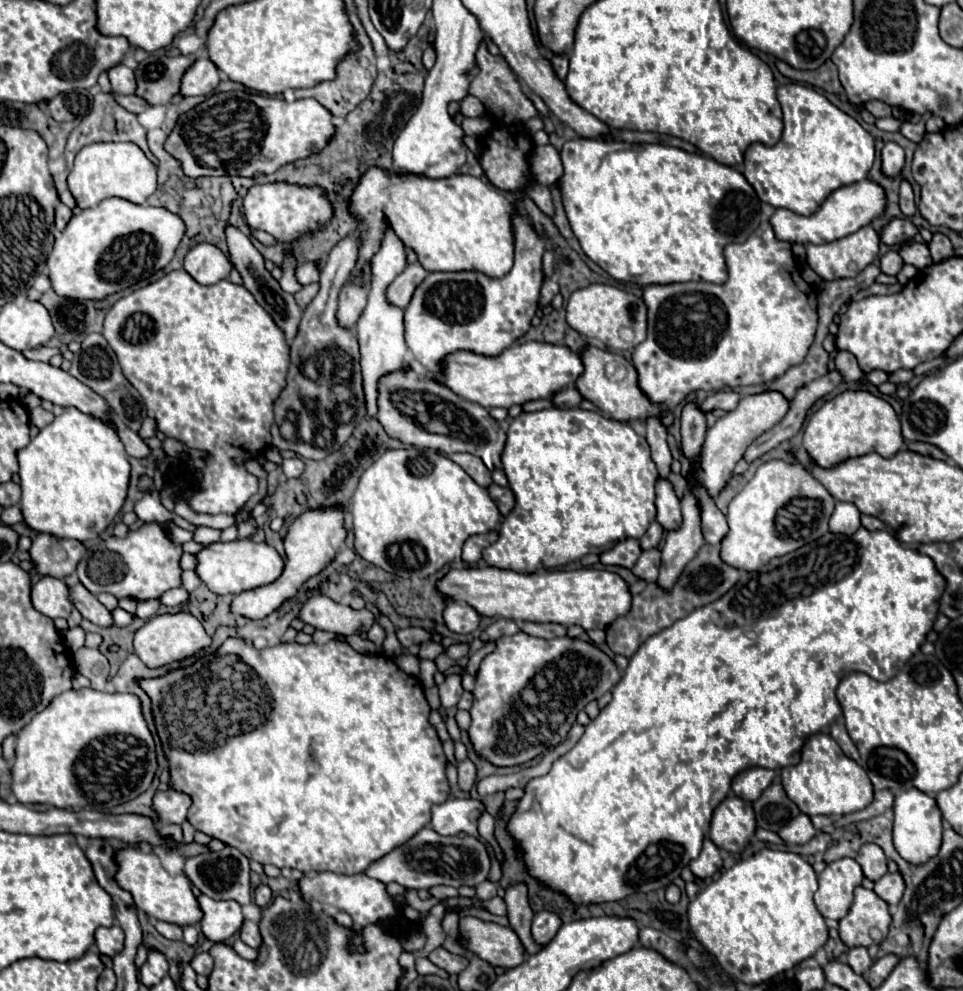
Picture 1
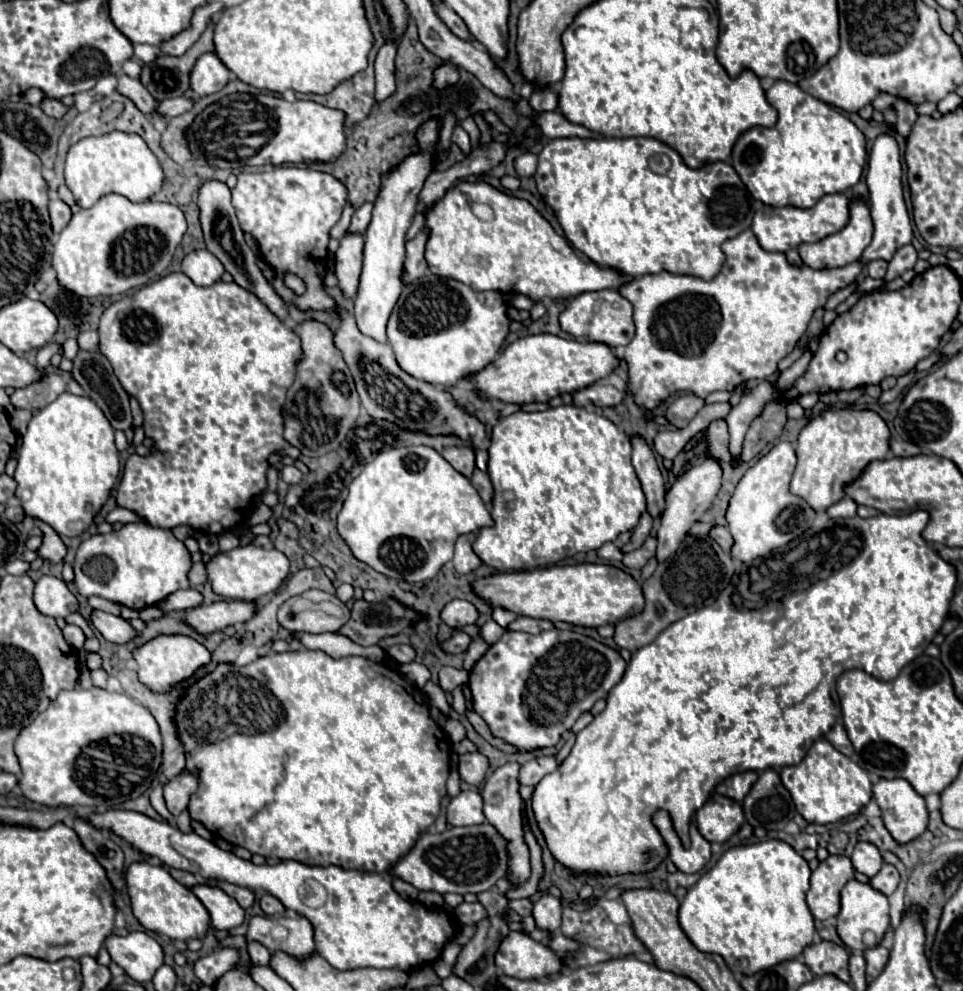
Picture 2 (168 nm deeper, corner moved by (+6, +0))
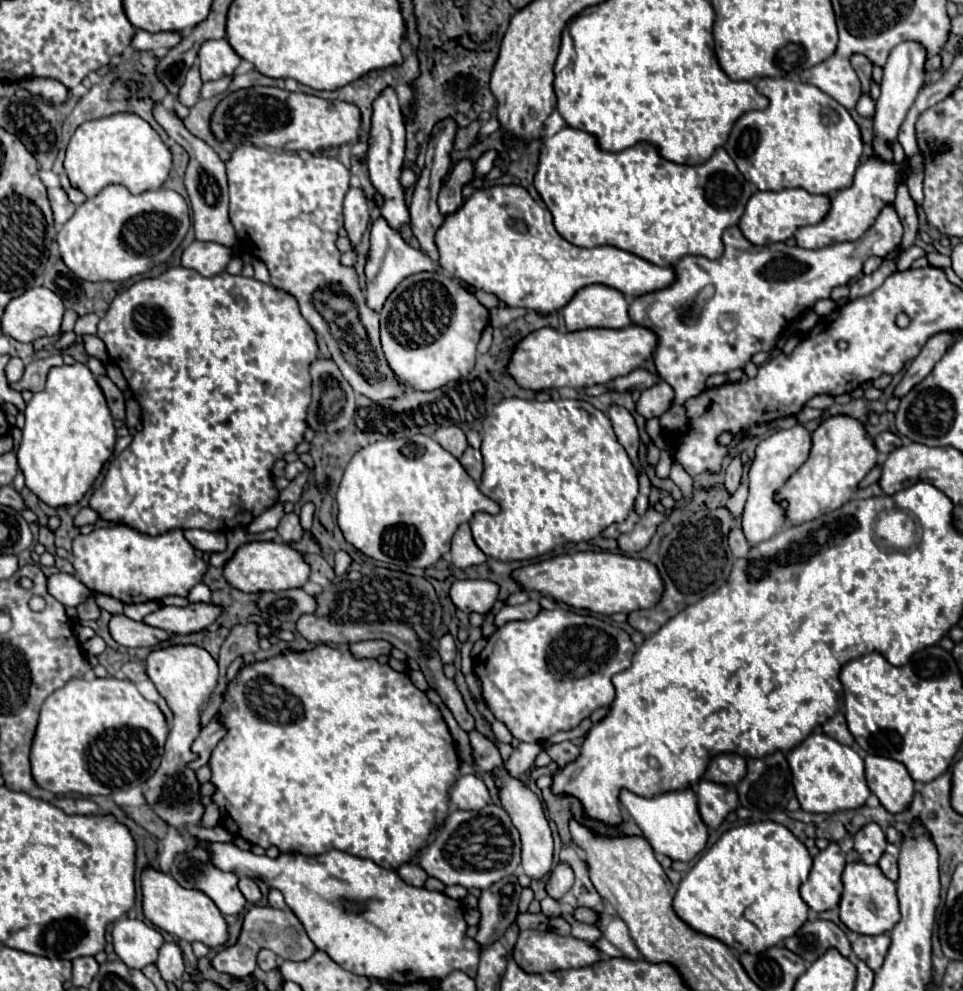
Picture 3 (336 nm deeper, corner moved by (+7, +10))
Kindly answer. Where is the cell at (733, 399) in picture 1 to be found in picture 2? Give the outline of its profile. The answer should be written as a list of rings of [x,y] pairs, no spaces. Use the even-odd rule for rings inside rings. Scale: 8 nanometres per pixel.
[[[686,394],[686,396],[680,396],[676,398],[670,406],[668,406],[668,412],[666,412],[666,418],[678,426],[678,428],[684,428],[688,426],[688,422],[696,416],[696,412],[700,408],[704,408],[704,398],[698,398],[694,394]]]

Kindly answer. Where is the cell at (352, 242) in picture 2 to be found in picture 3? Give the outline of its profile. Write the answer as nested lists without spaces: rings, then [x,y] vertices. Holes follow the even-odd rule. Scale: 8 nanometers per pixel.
[[[349,188],[343,202],[343,214],[345,214],[345,230],[349,232],[351,242],[357,246],[363,232],[369,224],[369,202],[361,188]]]

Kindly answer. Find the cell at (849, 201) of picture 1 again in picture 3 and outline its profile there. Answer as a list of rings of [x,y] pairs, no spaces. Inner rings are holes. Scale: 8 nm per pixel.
[[[801,188],[781,190],[781,192],[755,192],[749,198],[745,212],[737,226],[739,226],[741,234],[745,234],[745,238],[749,238],[749,242],[753,242],[755,246],[767,246],[773,242],[785,242],[801,226],[821,222],[821,218],[825,218],[827,212],[829,212],[827,196],[815,196]]]

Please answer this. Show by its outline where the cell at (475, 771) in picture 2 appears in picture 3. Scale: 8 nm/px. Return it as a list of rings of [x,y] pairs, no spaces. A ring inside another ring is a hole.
[[[477,730],[469,732],[469,740],[471,740],[471,746],[473,746],[473,754],[475,754],[475,770],[477,770],[477,774],[489,772],[495,766],[503,764],[501,754],[499,754],[493,740],[489,740],[487,736],[483,736]]]

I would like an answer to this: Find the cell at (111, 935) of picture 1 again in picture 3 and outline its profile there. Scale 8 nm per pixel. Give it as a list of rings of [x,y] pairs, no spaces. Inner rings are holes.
[[[131,918],[115,922],[111,936],[119,960],[129,968],[145,968],[147,964],[153,964],[163,946],[163,936],[155,928]]]

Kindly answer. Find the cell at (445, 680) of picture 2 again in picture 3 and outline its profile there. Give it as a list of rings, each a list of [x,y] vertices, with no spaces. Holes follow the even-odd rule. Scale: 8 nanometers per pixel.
[[[443,634],[441,640],[439,640],[439,656],[441,660],[447,664],[447,662],[453,662],[457,654],[457,648],[455,648],[455,640],[451,634]]]

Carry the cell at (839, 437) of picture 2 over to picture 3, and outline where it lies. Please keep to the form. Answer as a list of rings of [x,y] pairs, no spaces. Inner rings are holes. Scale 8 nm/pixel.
[[[829,416],[813,432],[813,448],[809,460],[775,494],[777,504],[787,504],[785,522],[795,526],[841,508],[853,498],[855,490],[859,488],[859,482],[877,462],[879,452],[875,450],[873,440],[869,438],[861,422],[847,416]]]

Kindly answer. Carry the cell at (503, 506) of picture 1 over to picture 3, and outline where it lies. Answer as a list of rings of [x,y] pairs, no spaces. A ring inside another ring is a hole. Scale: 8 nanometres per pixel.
[[[471,446],[465,450],[465,454],[459,458],[459,462],[463,464],[463,468],[467,470],[467,474],[469,474],[475,482],[479,482],[479,480],[481,480],[483,464],[481,464],[479,460],[475,460],[475,456],[473,456],[473,448],[471,448]]]

